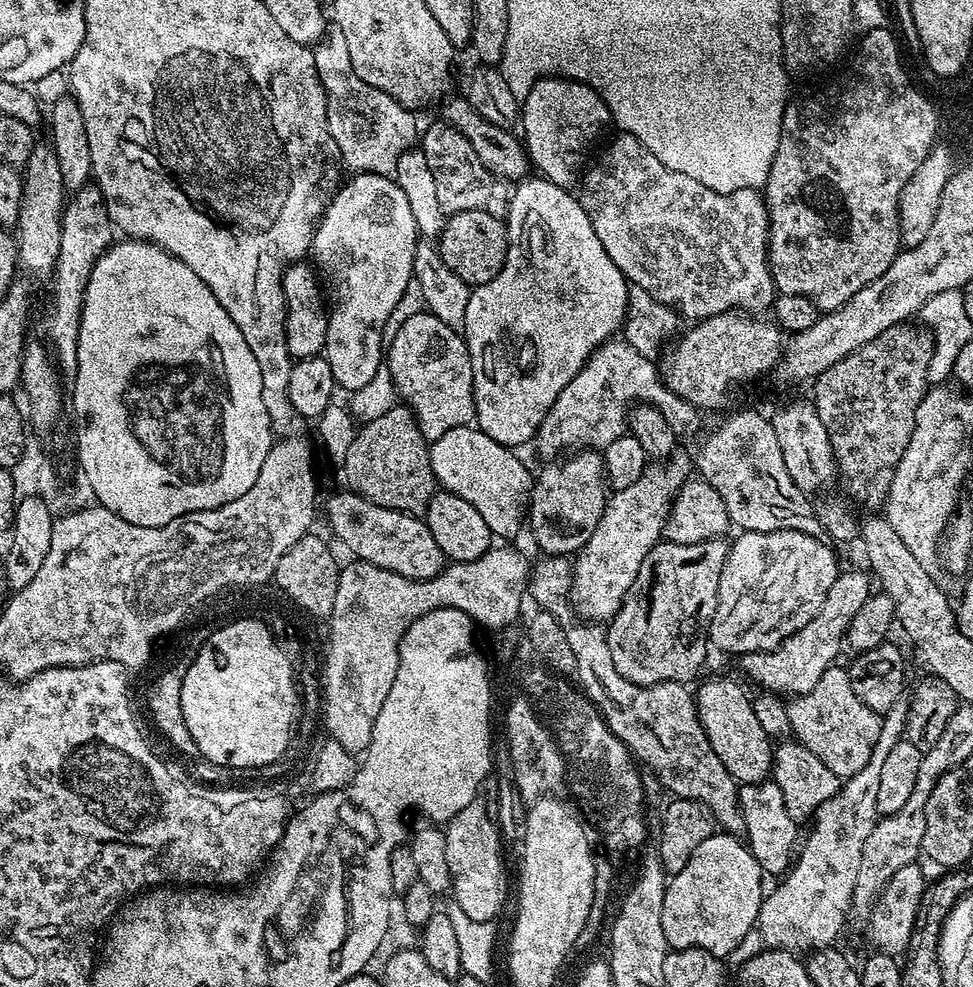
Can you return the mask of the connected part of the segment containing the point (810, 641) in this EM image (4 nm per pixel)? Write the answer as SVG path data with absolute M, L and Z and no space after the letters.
M841 571L834 586L830 586L830 594L826 594L826 602L822 602L822 610L818 610L818 614L814 614L814 618L810 618L802 630L790 634L790 638L783 640L773 652L751 652L739 657L741 670L754 683L760 684L756 686L784 698L801 696L814 690L814 686L818 686L818 678L822 678L822 674L837 663L836 655L840 647L845 647L850 621L870 595L869 573L865 572Z

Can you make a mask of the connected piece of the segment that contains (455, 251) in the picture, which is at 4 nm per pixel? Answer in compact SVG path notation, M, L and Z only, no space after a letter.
M487 207L453 212L445 219L438 243L442 261L458 278L462 278L462 282L471 286L490 282L506 260L508 238L505 221L494 218Z

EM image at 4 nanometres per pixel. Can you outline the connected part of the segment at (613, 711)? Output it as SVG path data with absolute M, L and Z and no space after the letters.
M576 622L568 628L570 651L574 653L576 663L575 679L584 695L591 698L592 703L604 715L604 720L610 730L622 741L645 769L652 768L652 772L672 791L673 797L681 800L693 800L703 806L712 816L717 825L720 824L725 833L743 833L744 823L738 802L738 785L736 780L722 766L718 754L710 746L704 728L700 725L700 716L696 712L694 692L688 684L662 682L650 686L640 686L634 682L626 682L618 670L614 670L614 662L610 662L610 646L605 629L596 622Z

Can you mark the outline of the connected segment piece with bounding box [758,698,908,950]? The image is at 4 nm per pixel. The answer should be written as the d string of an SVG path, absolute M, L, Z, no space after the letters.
M900 699L890 706L882 714L880 729L878 730L878 742L874 742L874 754L870 754L870 762L858 770L858 774L847 777L841 783L839 790L828 800L823 800L816 809L812 833L803 837L798 848L798 855L794 863L789 867L786 875L779 881L776 889L769 891L760 904L760 919L758 921L758 933L765 940L768 948L783 948L796 950L799 944L805 944L808 950L826 948L835 945L836 935L844 928L844 919L849 919L852 907L852 895L854 886L858 882L858 869L862 862L862 846L866 846L866 838L870 838L870 830L874 830L881 814L878 810L878 785L882 775L882 766L886 762L890 750L898 746L898 742L904 739L904 727L906 726L906 714L908 713L907 699Z

